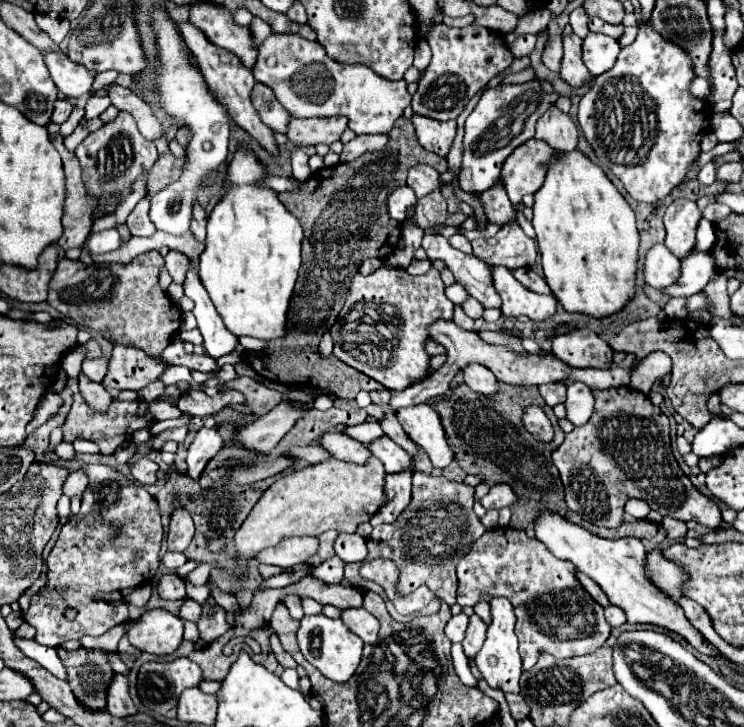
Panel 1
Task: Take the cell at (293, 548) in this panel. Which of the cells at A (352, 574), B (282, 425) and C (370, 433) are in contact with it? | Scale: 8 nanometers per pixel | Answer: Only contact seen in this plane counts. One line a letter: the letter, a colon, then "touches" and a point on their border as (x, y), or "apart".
A: apart
B: apart
C: apart

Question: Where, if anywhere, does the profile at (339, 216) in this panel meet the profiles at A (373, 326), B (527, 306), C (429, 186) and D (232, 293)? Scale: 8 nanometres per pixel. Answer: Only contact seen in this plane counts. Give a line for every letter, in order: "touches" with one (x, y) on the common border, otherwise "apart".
A: touches (360, 371)
B: apart
C: touches (421, 163)
D: touches (299, 268)

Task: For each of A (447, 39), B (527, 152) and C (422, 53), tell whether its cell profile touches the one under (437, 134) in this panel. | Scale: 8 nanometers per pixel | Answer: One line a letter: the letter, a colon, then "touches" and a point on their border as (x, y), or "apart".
A: touches (433, 118)
B: apart
C: apart

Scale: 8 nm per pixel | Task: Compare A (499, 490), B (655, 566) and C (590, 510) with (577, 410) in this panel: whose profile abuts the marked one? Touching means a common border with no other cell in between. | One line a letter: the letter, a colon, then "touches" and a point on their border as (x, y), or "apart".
A: apart
B: apart
C: touches (592, 411)

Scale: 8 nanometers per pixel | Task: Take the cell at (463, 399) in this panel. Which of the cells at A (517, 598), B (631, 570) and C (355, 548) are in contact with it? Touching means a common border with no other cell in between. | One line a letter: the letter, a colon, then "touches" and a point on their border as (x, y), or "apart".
A: touches (519, 528)
B: touches (556, 514)
C: apart

